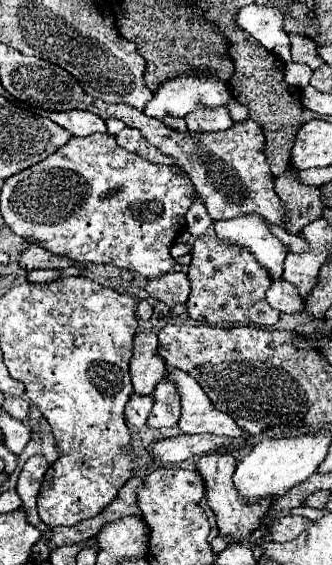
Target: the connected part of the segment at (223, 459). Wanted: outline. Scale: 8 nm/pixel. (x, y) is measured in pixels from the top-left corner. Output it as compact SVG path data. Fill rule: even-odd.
M212 451L208 455L204 455L204 459L196 459L196 471L202 475L204 481L204 489L206 489L206 505L214 511L216 515L216 525L220 535L232 535L234 541L242 541L244 537L248 537L254 529L260 529L262 523L260 519L268 513L268 497L260 499L256 503L246 503L240 495L240 491L234 487L232 475L236 471L236 457L230 451Z

